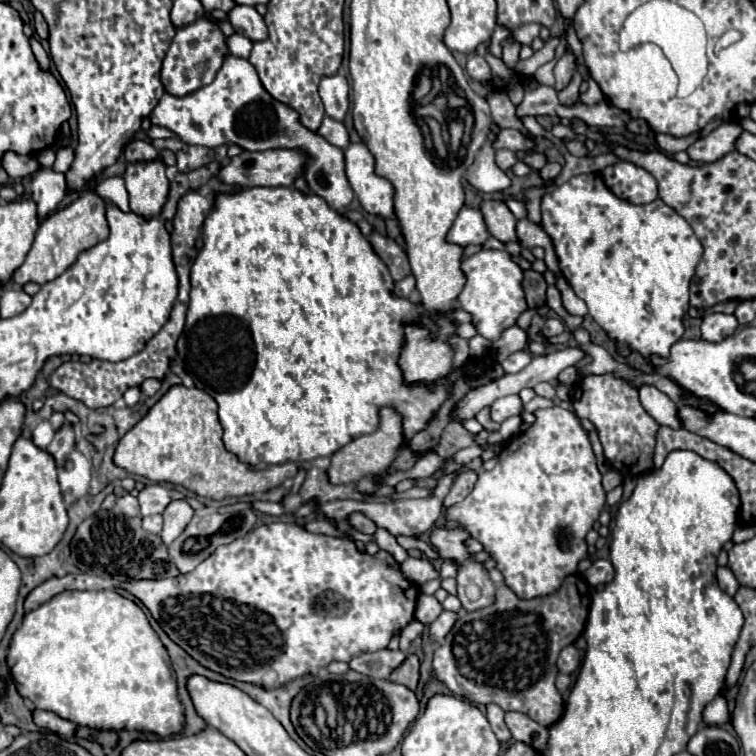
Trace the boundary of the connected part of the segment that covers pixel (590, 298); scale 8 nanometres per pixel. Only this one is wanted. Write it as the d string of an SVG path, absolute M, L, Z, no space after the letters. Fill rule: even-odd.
M597 173L575 175L561 187L543 195L541 215L543 229L553 241L563 277L577 297L587 303L589 315L615 343L617 355L627 359L631 353L639 353L643 365L653 371L655 365L651 365L651 357L667 357L671 345L685 333L683 317L689 309L689 281L703 255L703 247L689 223L661 199L647 205L633 205L615 197Z

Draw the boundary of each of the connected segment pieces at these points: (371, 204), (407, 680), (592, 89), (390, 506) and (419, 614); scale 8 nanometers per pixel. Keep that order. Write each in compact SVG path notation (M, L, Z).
M349 143L345 149L345 169L351 189L367 213L379 217L393 215L393 185L375 175L375 159L365 143Z
M409 653L405 657L403 665L399 665L399 669L395 669L389 679L395 683L401 683L401 685L407 685L409 689L415 689L417 681L419 681L419 659L417 659L417 655Z
M589 79L589 89L587 89L585 93L581 93L579 99L581 99L585 105L597 105L597 103L601 103L605 97L603 97L599 85L597 85L593 79Z
M451 471L451 473L445 473L437 485L431 489L431 493L423 499L405 499L405 501L329 501L329 503L323 503L321 505L321 511L325 517L329 519L335 519L335 521L341 521L341 519L347 519L351 513L363 513L365 517L369 517L371 521L375 521L377 527L383 527L387 529L391 535L399 537L399 535L421 535L425 531L429 531L433 527L433 523L441 517L443 513L443 499L447 497L447 493L451 491L451 485L455 483L457 479L457 473Z
M421 595L417 599L417 609L415 609L415 617L421 621L421 623L433 623L439 613L443 611L441 603L433 597L433 595Z

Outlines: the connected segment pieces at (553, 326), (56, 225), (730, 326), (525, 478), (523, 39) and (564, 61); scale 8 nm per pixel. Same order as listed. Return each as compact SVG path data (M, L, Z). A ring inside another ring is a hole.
M547 319L543 327L543 335L561 335L565 331L565 325L561 319Z
M89 191L89 193L81 195L79 199L75 199L73 203L69 203L67 207L55 211L53 215L47 215L41 221L41 227L35 235L33 247L27 253L25 263L19 269L15 269L9 283L23 287L27 283L43 285L47 281L53 281L67 267L71 267L75 263L75 259L81 251L103 241L107 235L109 235L109 227L105 221L105 201L99 195L95 195L93 191Z
M709 313L703 317L701 323L701 337L707 341L721 341L729 335L733 335L739 329L739 321L735 315L727 313Z
M547 407L547 409L537 409L533 411L533 417L535 421L531 423L531 427L527 427L525 431L521 431L517 437L513 437L501 451L499 455L499 461L495 465L493 471L479 471L479 479L473 487L473 491L469 493L467 499L463 499L461 503L445 509L445 523L451 527L451 525L463 525L473 539L481 541L485 545L485 551L489 551L493 555L493 559L497 561L497 567L499 571L503 573L505 577L505 583L523 599L531 599L531 597L537 597L537 595L549 595L553 593L555 589L559 589L561 581L569 575L569 573L577 573L577 565L581 559L585 559L587 555L587 543L585 543L585 535L587 531L593 527L593 523L599 519L599 513L601 509L605 507L605 489L601 485L601 473L597 469L597 457L593 453L593 445L589 441L589 435L587 431L581 427L581 419L577 417L577 413L569 411L569 409L563 409L563 407Z
M527 23L527 25L521 25L521 27L513 29L513 31L511 31L511 37L513 37L517 43L531 45L531 41L539 35L539 29L541 29L541 25L537 25L537 23Z
M567 49L567 51L559 57L559 61L557 61L557 65L555 65L555 79L557 79L555 89L557 89L557 91L561 91L561 89L565 89L565 87L569 85L575 67L577 67L575 55Z

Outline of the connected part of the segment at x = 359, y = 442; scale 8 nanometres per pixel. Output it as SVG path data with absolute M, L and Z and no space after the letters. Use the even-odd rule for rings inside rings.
M381 407L377 431L373 431L371 435L361 435L361 437L353 439L351 443L347 443L337 453L333 453L331 467L327 469L329 479L331 479L331 483L353 483L353 481L359 481L361 477L381 473L401 455L401 451L405 447L409 447L409 441L403 433L403 415L391 407Z

